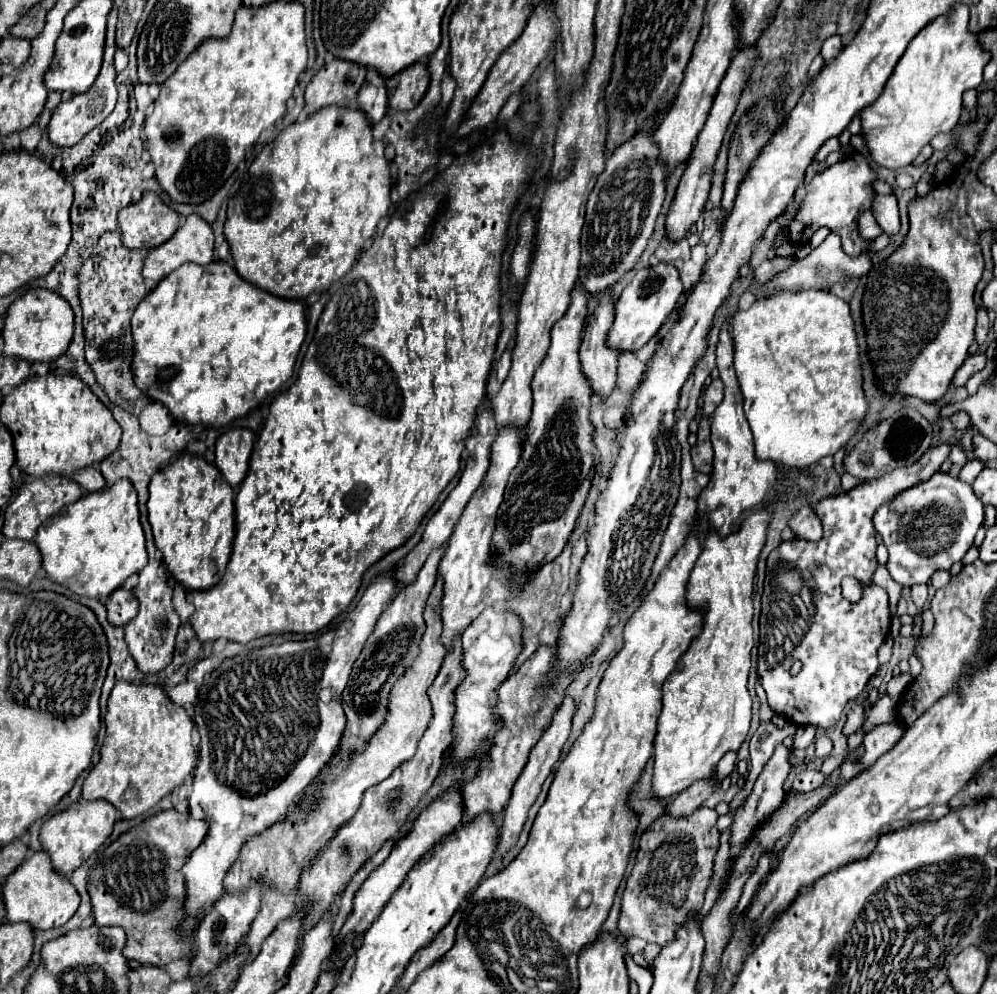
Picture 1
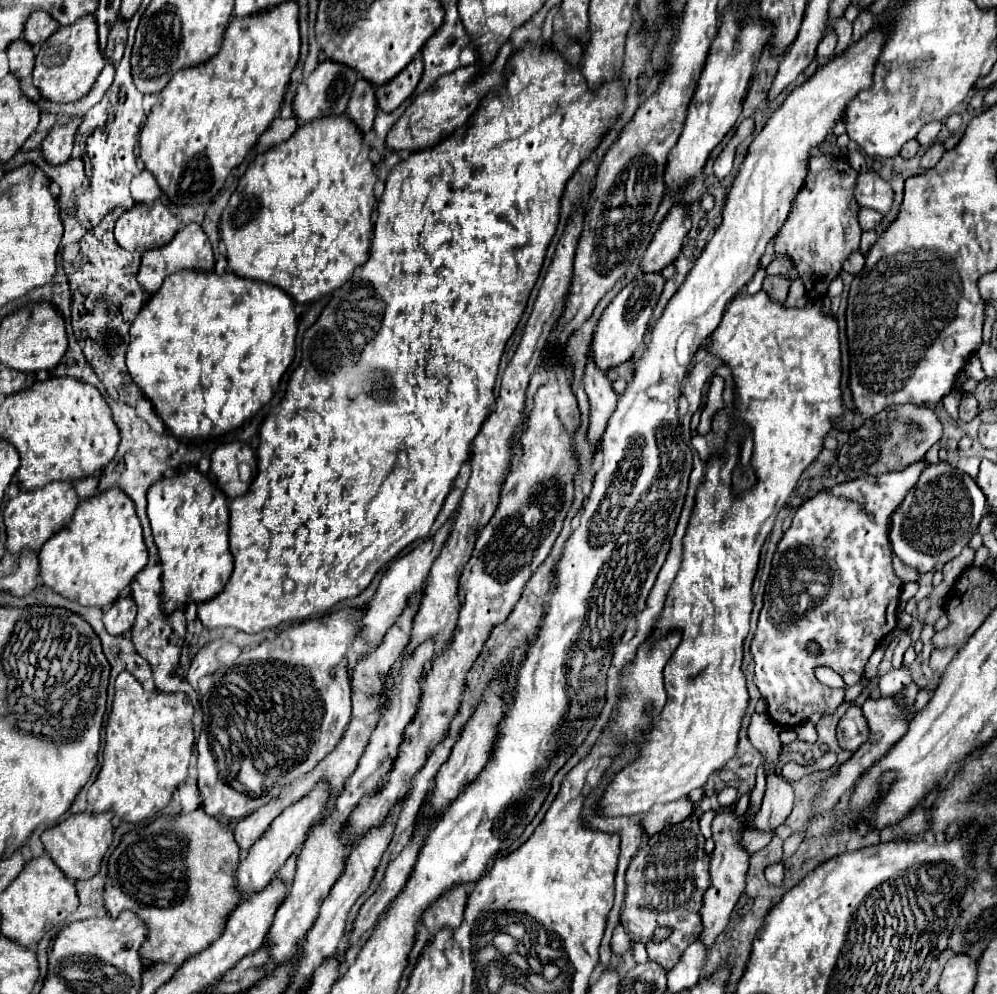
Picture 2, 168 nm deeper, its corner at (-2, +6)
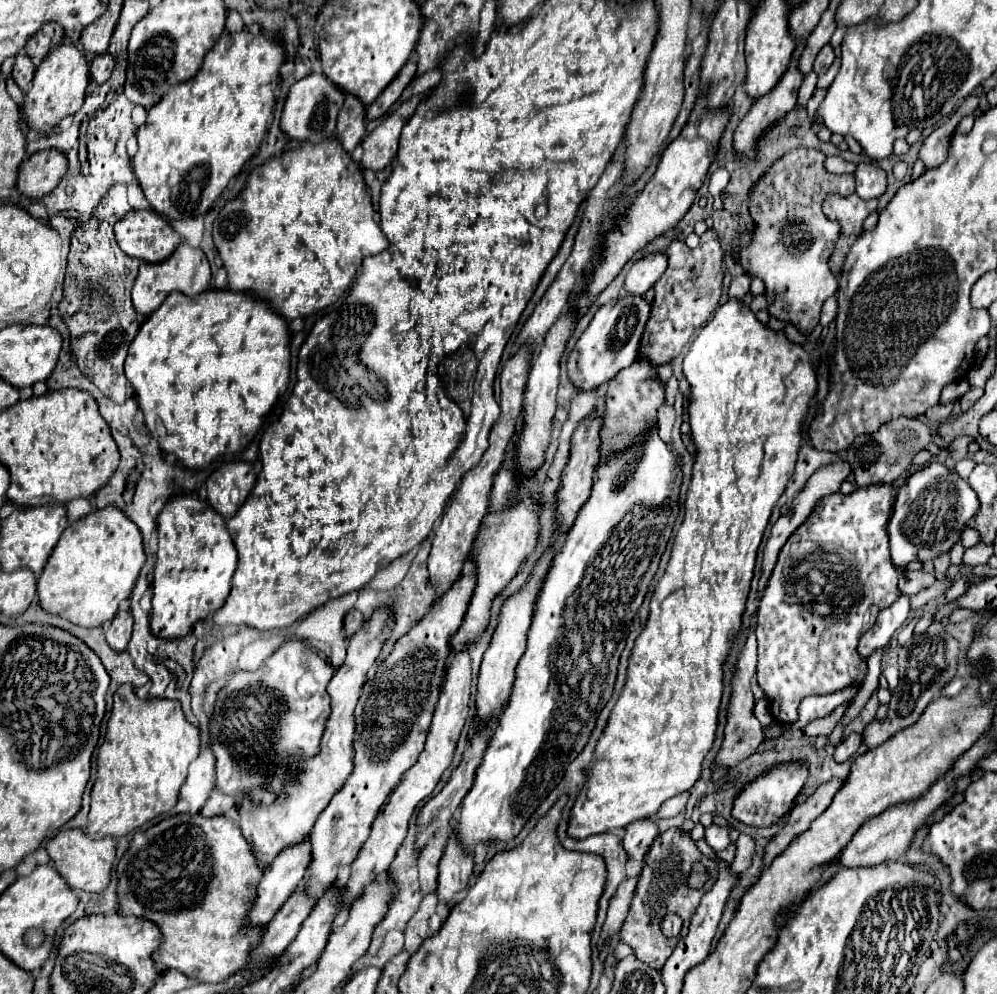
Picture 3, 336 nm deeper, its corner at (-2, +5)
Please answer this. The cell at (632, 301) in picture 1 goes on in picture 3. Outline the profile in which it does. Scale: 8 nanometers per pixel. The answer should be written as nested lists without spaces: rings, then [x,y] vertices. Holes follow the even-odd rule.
[[[626,295],[608,301],[596,311],[594,319],[590,321],[568,357],[568,377],[578,389],[596,389],[616,377],[618,371],[630,367],[636,361],[642,331],[650,317],[650,307],[652,305],[644,297]]]

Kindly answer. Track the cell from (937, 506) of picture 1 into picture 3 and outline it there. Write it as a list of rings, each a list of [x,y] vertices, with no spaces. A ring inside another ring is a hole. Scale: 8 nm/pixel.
[[[934,461],[914,471],[906,485],[900,487],[894,503],[892,517],[888,521],[890,553],[896,567],[906,567],[910,561],[932,561],[960,541],[962,531],[968,527],[972,517],[978,513],[980,501],[974,489],[952,469]]]

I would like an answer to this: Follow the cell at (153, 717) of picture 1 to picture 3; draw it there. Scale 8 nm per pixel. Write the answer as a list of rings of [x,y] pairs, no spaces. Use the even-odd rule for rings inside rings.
[[[130,683],[122,685],[114,693],[114,707],[108,719],[106,737],[98,749],[98,773],[92,787],[88,827],[84,831],[94,839],[100,839],[106,835],[122,837],[134,831],[136,827],[144,825],[146,821],[162,813],[168,813],[178,801],[178,791],[188,777],[188,765],[198,757],[198,751],[200,751],[198,735],[200,735],[198,727],[186,721],[180,701],[160,699],[160,697],[140,699]]]

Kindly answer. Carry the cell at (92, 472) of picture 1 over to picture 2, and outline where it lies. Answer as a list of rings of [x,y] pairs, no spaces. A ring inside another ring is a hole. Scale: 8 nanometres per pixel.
[[[86,478],[86,480],[76,480],[76,482],[74,482],[76,494],[78,494],[78,498],[82,498],[82,500],[94,496],[96,486],[98,486],[98,478]]]

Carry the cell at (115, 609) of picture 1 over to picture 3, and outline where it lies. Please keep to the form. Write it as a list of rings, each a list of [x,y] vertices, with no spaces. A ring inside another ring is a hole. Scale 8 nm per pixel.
[[[118,611],[116,617],[112,619],[108,631],[106,631],[106,641],[112,645],[112,649],[116,651],[124,651],[130,635],[132,635],[132,613],[130,611]]]

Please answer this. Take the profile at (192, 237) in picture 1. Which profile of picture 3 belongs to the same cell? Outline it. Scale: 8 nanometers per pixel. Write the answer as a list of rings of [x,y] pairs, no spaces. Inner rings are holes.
[[[180,243],[166,261],[160,261],[156,265],[140,263],[140,271],[132,287],[132,301],[138,313],[150,315],[170,291],[182,291],[184,295],[196,295],[208,289],[208,285],[210,285],[210,265],[208,265],[204,251],[198,247],[190,247],[186,243]]]

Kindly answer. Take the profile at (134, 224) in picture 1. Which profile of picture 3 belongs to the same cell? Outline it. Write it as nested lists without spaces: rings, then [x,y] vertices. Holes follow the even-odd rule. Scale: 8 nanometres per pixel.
[[[152,209],[130,211],[114,225],[120,249],[146,263],[164,261],[182,241],[170,223]]]

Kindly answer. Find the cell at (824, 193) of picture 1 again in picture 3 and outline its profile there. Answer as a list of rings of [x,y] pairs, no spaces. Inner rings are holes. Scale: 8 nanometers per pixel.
[[[794,149],[786,153],[782,159],[778,159],[756,183],[756,187],[750,191],[750,215],[756,221],[756,231],[752,235],[752,241],[748,247],[740,251],[740,265],[750,273],[752,277],[760,277],[766,285],[768,295],[768,313],[776,319],[790,321],[798,329],[814,329],[820,319],[820,307],[822,303],[832,297],[838,289],[838,281],[832,275],[828,261],[834,251],[834,245],[840,237],[840,223],[826,217],[822,211],[822,205],[832,195],[850,195],[854,193],[854,175],[834,175],[828,173],[824,167],[826,155],[818,149]]]

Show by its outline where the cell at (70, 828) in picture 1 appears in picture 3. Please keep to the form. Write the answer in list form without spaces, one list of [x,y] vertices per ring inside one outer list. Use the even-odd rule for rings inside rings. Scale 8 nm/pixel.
[[[64,829],[56,837],[46,843],[46,851],[56,867],[56,871],[68,881],[72,889],[82,889],[88,893],[102,893],[110,881],[110,869],[116,857],[114,839],[92,839],[84,833],[84,829]]]

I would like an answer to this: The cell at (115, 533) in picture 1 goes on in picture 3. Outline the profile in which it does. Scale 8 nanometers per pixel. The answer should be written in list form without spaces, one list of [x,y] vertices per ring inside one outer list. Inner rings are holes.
[[[108,505],[104,509],[88,513],[86,517],[74,521],[72,529],[74,531],[62,533],[58,545],[48,557],[46,567],[42,569],[42,575],[38,577],[38,601],[46,611],[58,613],[76,625],[84,627],[106,625],[116,615],[120,601],[130,597],[138,573],[146,563],[142,533],[120,509],[116,509],[116,505]]]

